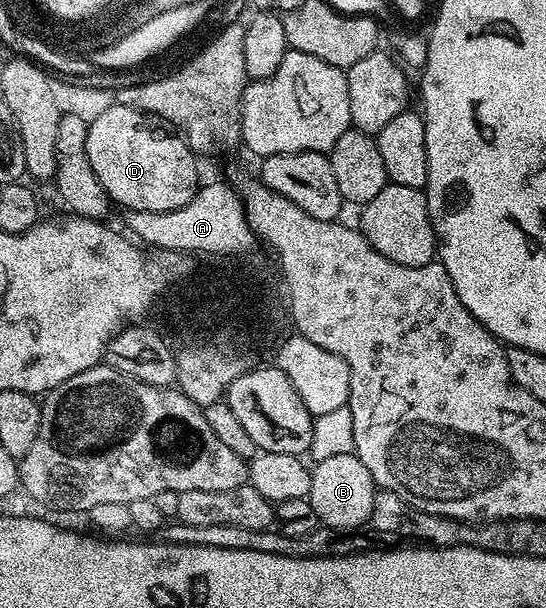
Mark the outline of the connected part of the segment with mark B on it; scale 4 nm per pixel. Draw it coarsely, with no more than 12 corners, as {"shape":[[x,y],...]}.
{"shape":[[354,453],[312,467],[308,500],[322,527],[357,532],[378,487]]}

